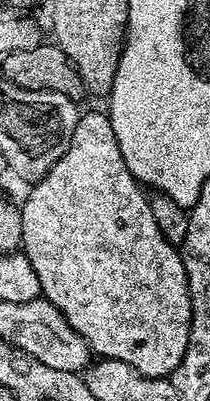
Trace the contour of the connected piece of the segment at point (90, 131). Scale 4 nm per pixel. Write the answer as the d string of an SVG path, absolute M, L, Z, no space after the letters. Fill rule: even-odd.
M105 110L90 111L87 115L86 112L79 114L76 133L72 133L72 141L68 145L64 157L60 157L60 161L56 161L56 165L52 165L52 169L48 169L44 178L37 180L31 187L34 188L31 189L30 196L24 201L21 200L20 203L22 208L20 251L30 262L32 269L36 269L36 277L40 281L42 290L41 298L56 305L56 309L60 309L62 316L80 333L80 337L84 337L89 343L91 352L97 353L101 358L124 361L153 379L173 376L174 370L180 365L180 361L188 349L188 337L192 325L192 301L190 300L188 277L179 248L166 240L164 233L160 233L160 225L156 225L156 217L152 217L147 192L142 192L145 191L143 184L134 178L120 153L120 145L116 141L116 133L112 129L109 114Z

